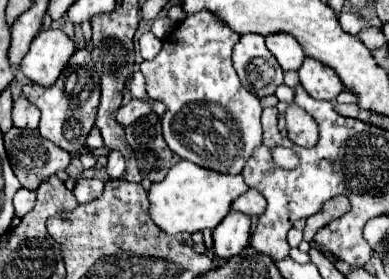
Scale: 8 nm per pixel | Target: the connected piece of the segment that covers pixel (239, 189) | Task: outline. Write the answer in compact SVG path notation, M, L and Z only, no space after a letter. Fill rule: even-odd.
M180 160L170 168L166 178L158 184L152 184L148 190L150 212L152 220L168 234L180 232L200 232L200 230L214 230L230 212L230 204L234 198L244 194L248 184L244 184L242 174L222 174L216 170L208 170L196 166L194 162Z

